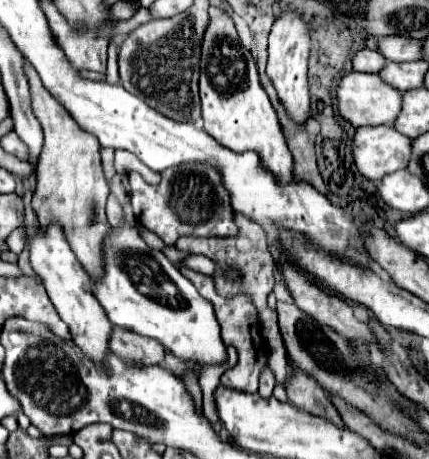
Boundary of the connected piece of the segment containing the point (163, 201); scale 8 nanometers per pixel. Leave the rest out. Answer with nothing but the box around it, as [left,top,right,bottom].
[129,163,239,245]

